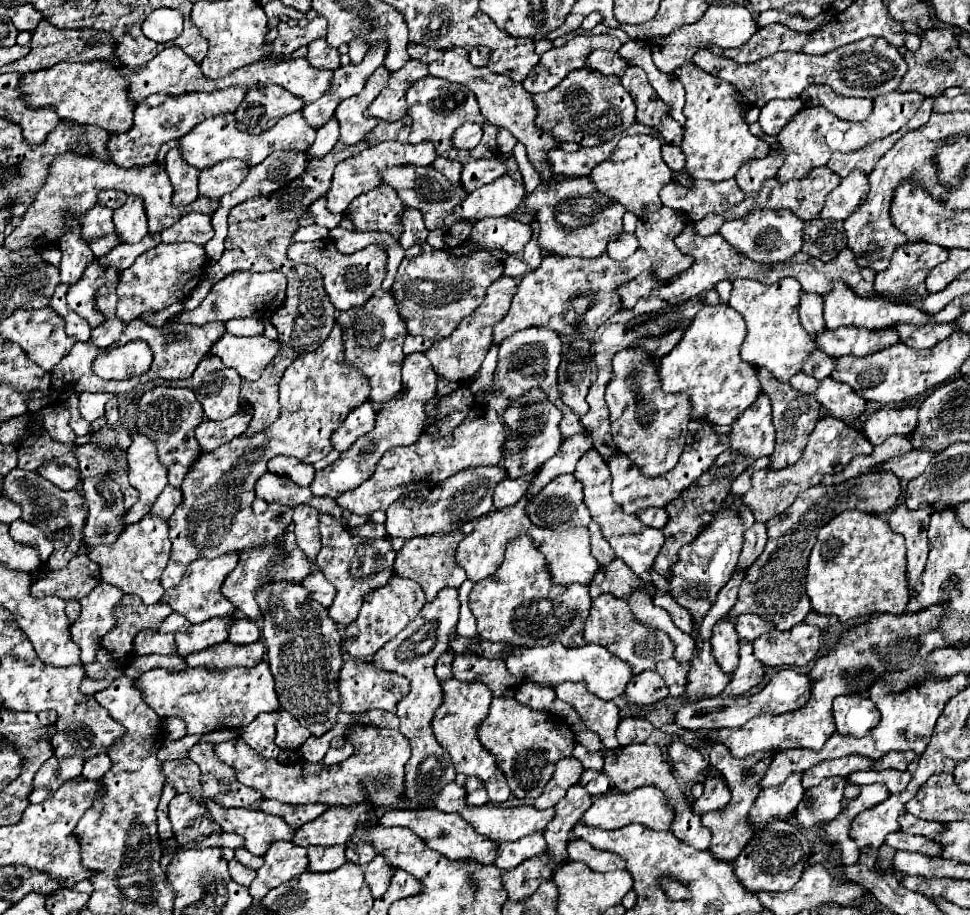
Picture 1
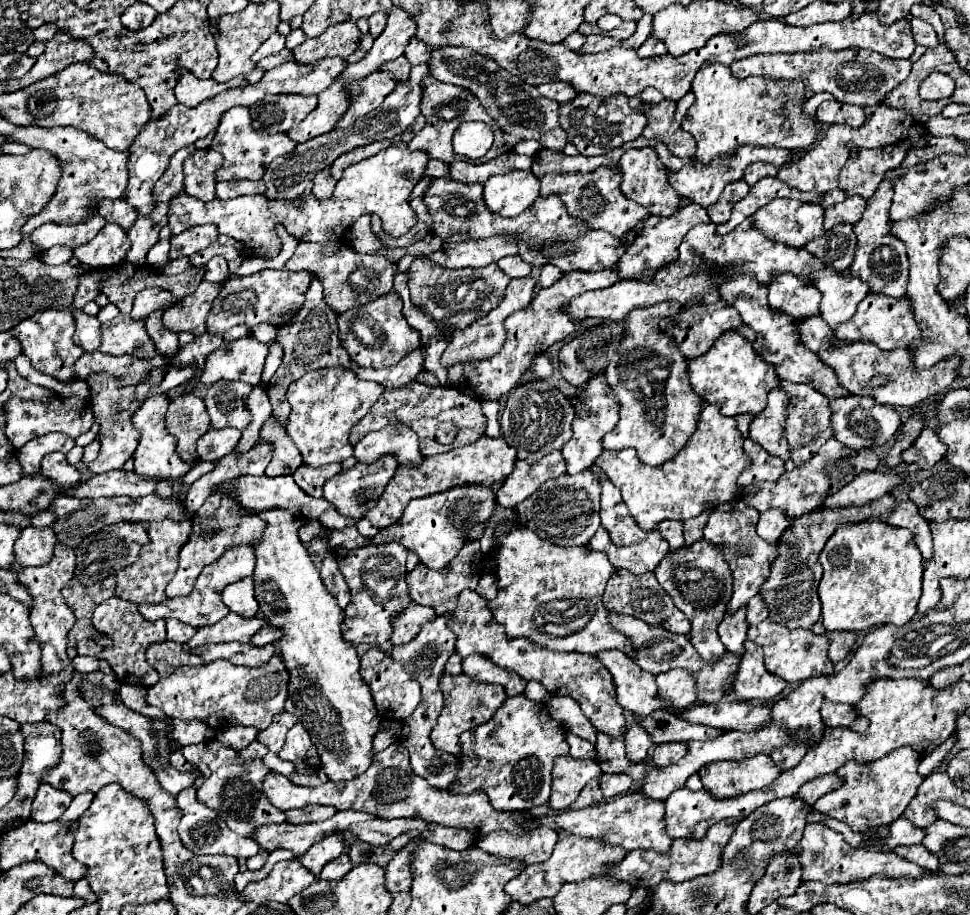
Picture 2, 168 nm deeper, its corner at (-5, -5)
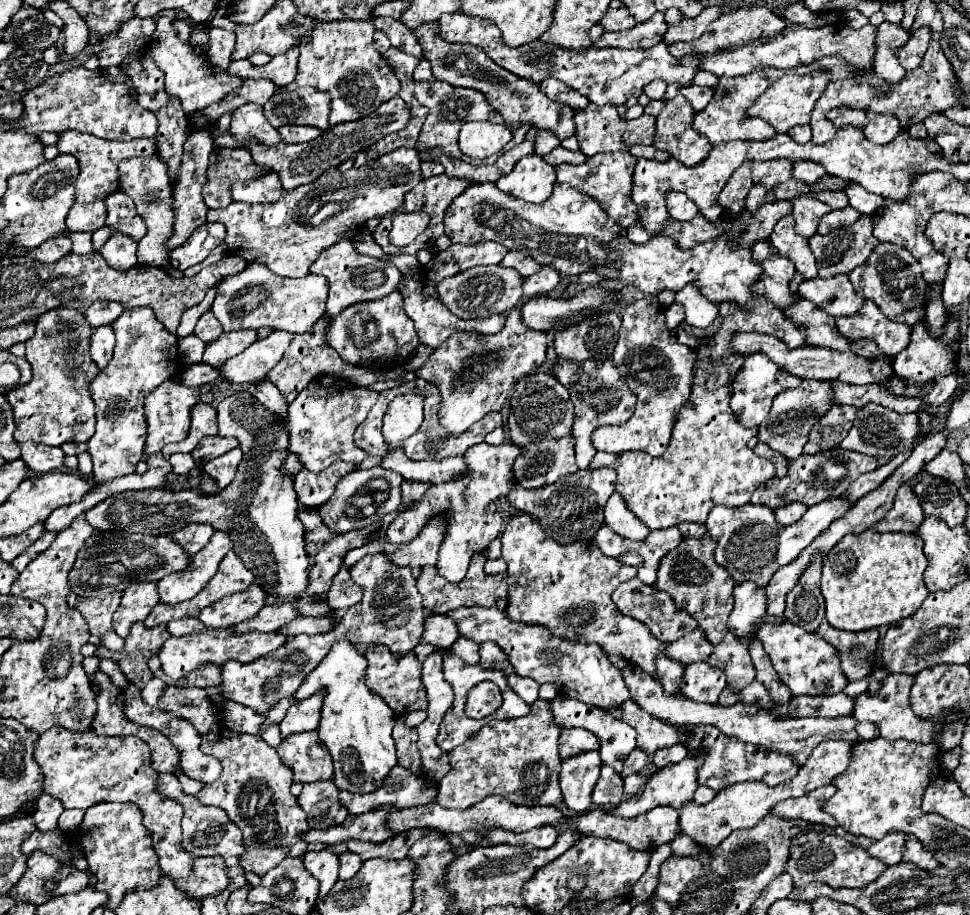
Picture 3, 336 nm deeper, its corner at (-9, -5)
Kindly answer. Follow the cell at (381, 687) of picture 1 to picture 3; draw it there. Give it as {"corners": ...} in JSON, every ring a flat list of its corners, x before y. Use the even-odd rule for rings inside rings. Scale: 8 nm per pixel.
{"corners":[[374,644,374,646,368,646,368,650,366,650,364,656,368,660,366,686,372,692,376,692,378,696,382,696,386,700,386,704,398,716,406,716,408,712,426,710,428,708,426,688,424,688,424,684,420,680,422,662,416,658,414,652,408,652,408,656,400,656,400,660,396,660,396,656,392,656,392,652,388,652,388,648,384,648,382,644]]}

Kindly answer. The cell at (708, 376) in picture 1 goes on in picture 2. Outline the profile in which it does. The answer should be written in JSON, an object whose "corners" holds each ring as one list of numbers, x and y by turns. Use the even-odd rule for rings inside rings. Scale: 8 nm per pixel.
{"corners":[[726,332,720,340,716,340,714,348,708,350,708,354,690,360,688,370,692,390,710,404,718,404,724,416,752,414,756,418,766,408,768,392,772,388,778,388,782,382,774,366,756,356,752,344,738,332]]}

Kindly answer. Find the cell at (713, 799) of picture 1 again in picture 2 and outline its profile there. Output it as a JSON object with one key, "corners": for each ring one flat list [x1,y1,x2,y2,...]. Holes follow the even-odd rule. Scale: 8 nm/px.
{"corners":[[759,753,755,758,738,762,710,762,700,768,698,776,716,798,734,798,750,792,752,788,764,788,780,776,780,768,768,754]]}

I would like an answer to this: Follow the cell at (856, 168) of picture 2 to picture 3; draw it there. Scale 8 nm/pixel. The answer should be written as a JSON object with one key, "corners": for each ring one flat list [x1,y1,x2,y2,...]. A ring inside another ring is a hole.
{"corners":[[856,182,848,184,848,188,844,192,850,198,850,206,856,208,858,212,862,212,862,214,868,214,868,216,874,214,880,208,880,204,884,202,882,196,876,196,876,194,860,188,860,184,856,184]]}

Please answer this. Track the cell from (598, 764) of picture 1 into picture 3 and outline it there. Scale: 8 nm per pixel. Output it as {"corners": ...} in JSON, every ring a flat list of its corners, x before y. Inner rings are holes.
{"corners":[[564,728,560,734,560,756,562,758,588,752,588,750,598,750,598,748,600,748,600,740,596,740,596,736,592,736,592,732,584,728]]}

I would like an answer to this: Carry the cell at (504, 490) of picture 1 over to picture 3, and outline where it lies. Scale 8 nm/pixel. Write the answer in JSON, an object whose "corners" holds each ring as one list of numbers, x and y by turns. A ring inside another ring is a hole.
{"corners":[[572,436,530,444,514,462,516,482,526,490,548,486,560,476,574,474,576,470]]}

